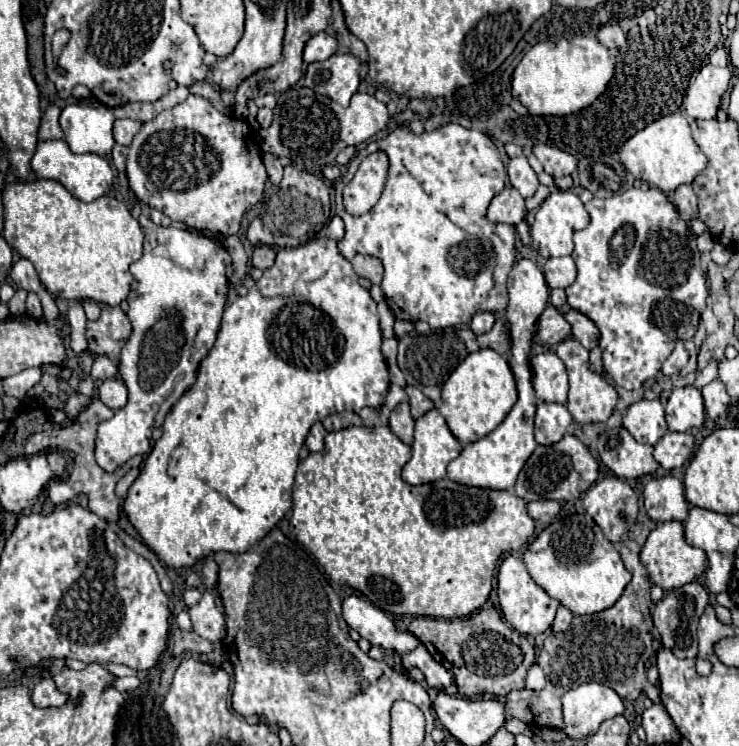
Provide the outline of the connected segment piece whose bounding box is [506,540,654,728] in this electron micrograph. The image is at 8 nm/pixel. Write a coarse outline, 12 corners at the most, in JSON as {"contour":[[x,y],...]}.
{"contour":[[648,570],[620,600],[552,632],[536,664],[540,692],[512,692],[506,718],[562,728],[560,698],[600,682],[636,702],[652,654]]}

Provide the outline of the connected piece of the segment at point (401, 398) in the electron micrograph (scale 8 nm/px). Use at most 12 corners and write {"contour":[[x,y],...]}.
{"contour":[[391,384],[386,395],[386,406],[394,409],[407,401],[403,388]]}

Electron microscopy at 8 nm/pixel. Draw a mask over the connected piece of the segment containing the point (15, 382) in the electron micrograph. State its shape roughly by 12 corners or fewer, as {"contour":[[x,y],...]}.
{"contour":[[40,368],[4,378],[4,394],[24,396],[42,378]]}

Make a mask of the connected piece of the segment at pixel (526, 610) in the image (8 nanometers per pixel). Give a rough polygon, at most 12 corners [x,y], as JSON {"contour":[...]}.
{"contour":[[520,556],[500,564],[504,618],[526,636],[552,628],[558,600]]}

